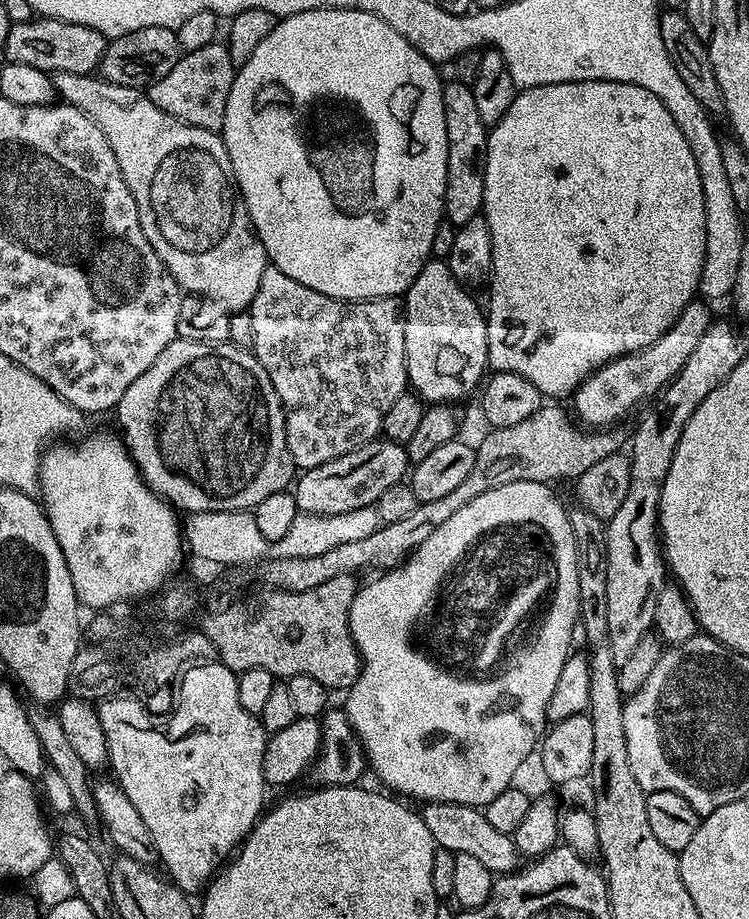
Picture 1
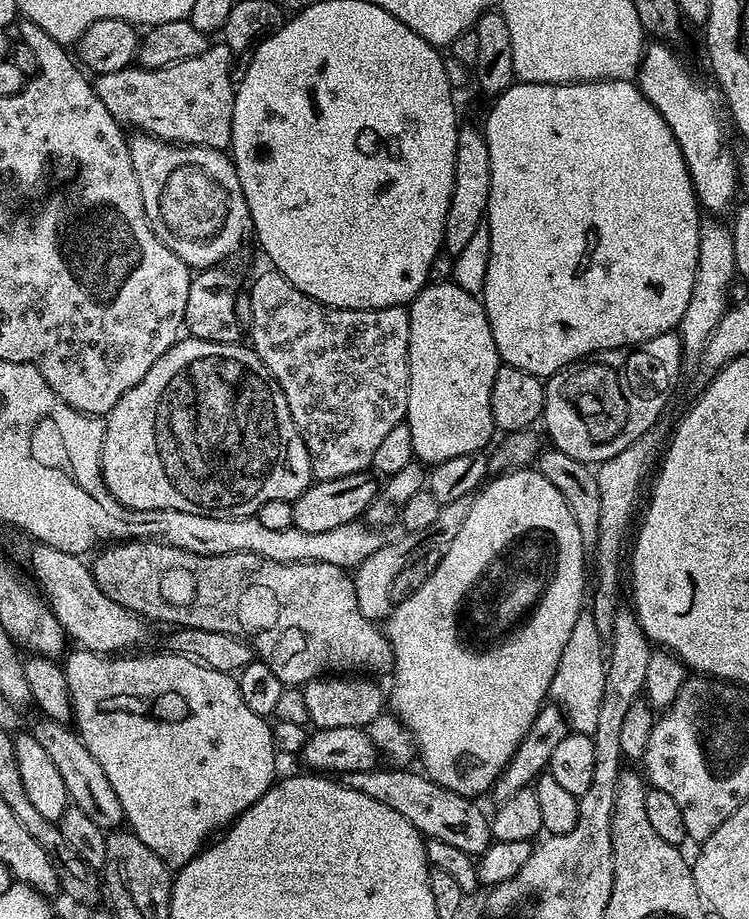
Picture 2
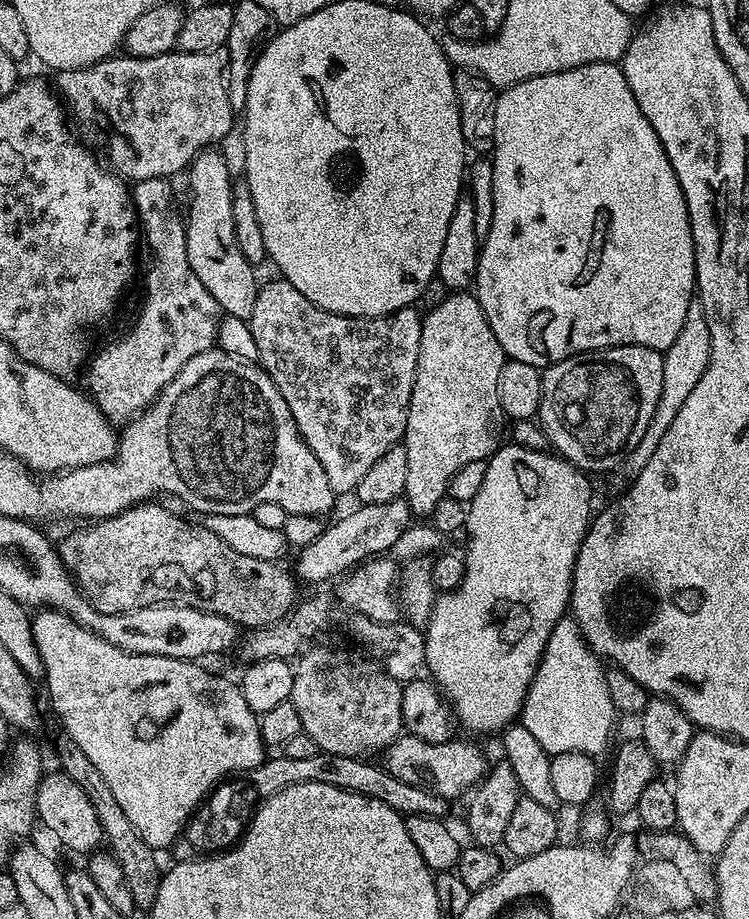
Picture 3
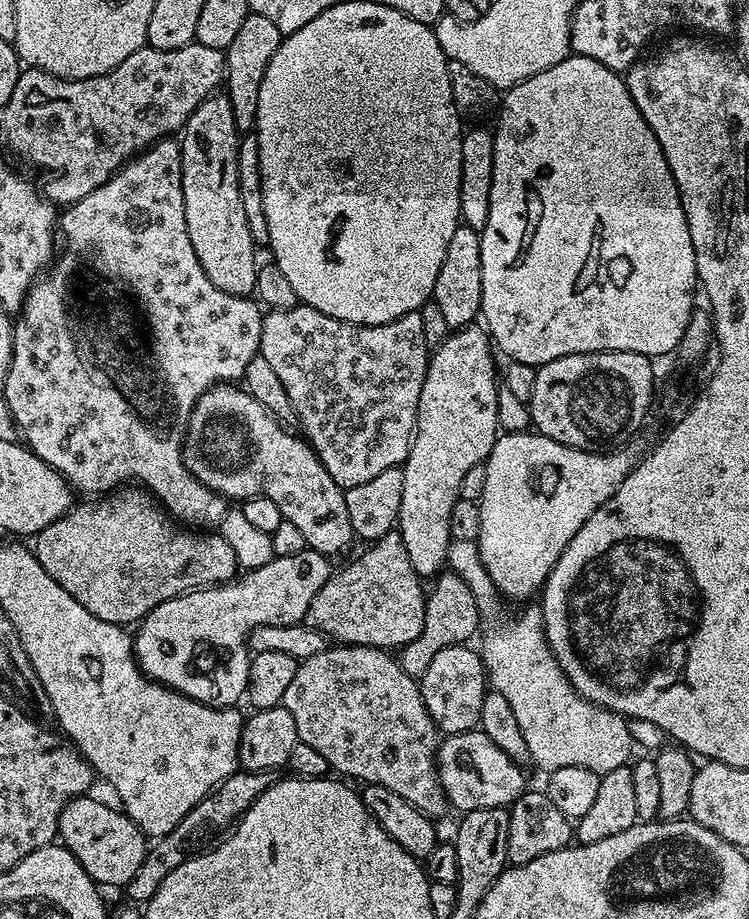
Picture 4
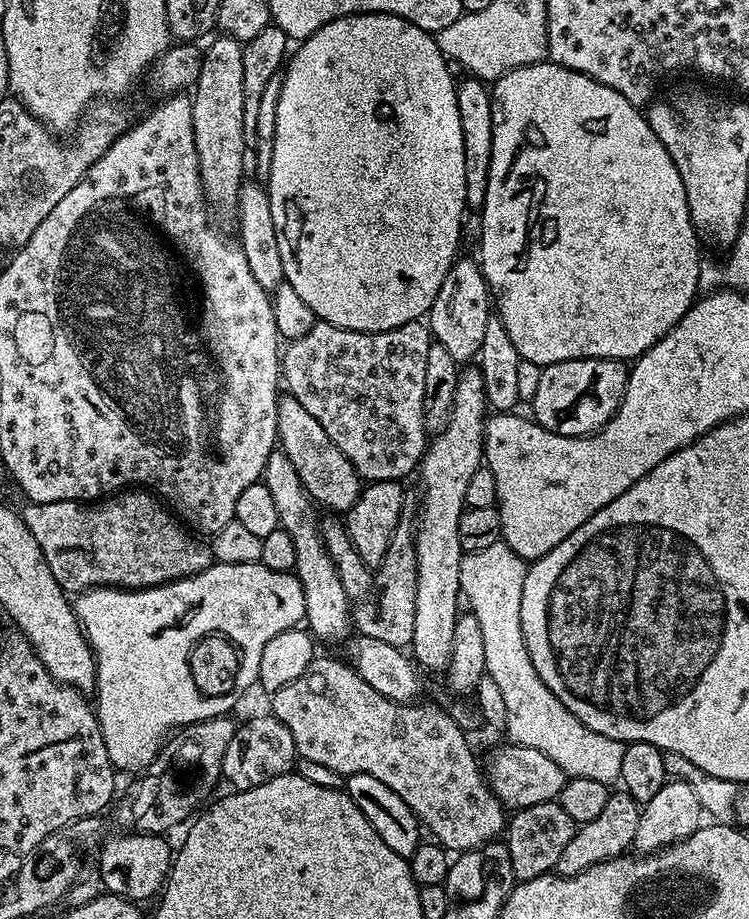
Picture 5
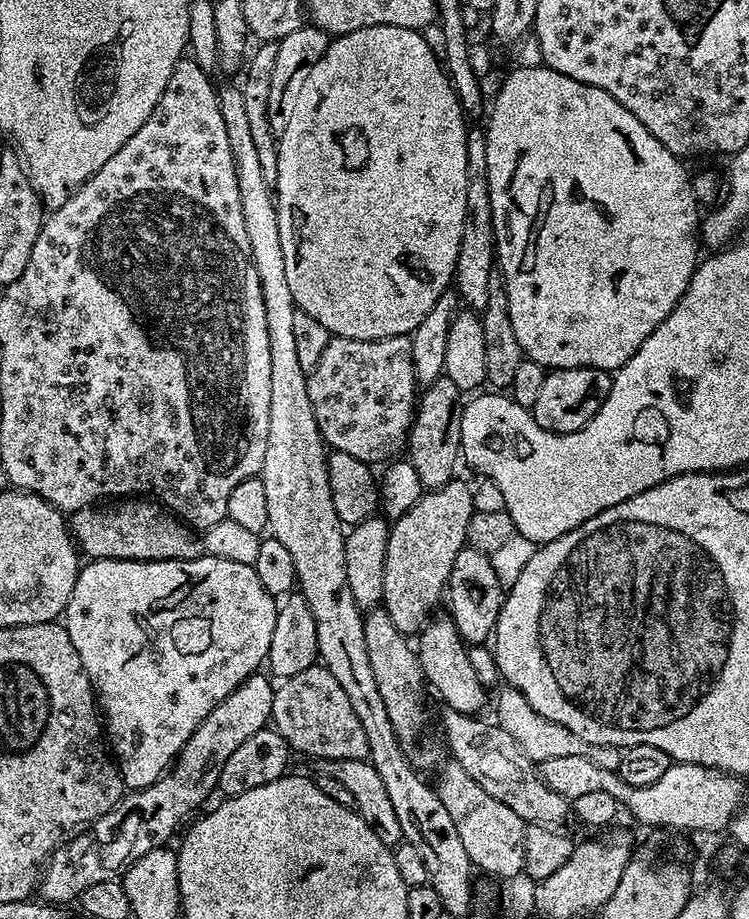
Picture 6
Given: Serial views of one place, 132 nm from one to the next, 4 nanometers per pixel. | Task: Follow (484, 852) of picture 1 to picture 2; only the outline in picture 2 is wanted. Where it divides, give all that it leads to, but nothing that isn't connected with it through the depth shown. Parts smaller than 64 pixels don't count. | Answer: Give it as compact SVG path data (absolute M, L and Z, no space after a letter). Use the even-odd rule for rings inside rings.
M377 766L370 772L346 772L342 780L347 787L358 790L358 794L366 794L382 806L390 806L390 810L398 810L410 826L414 826L420 835L428 840L447 842L474 858L488 851L493 843L492 825L489 817L479 808L475 799L454 794L454 790L446 790L446 786L436 784L419 771L405 770L395 766Z

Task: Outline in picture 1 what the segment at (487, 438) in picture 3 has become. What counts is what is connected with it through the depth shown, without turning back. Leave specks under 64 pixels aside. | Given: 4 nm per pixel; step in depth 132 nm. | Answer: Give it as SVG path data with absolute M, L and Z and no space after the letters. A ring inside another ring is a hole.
M432 258L403 297L408 382L411 391L429 405L448 406L451 400L466 399L481 387L489 371L488 322L472 296L453 278L445 261Z

